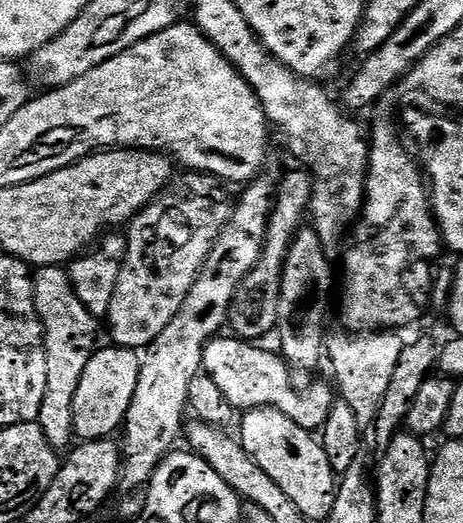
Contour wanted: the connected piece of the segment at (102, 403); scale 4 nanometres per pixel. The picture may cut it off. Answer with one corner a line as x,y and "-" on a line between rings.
115,344
97,349
82,372
82,380
72,401
72,428
77,439
104,440
119,431
124,424
134,388
138,388
140,355
135,349
124,349

